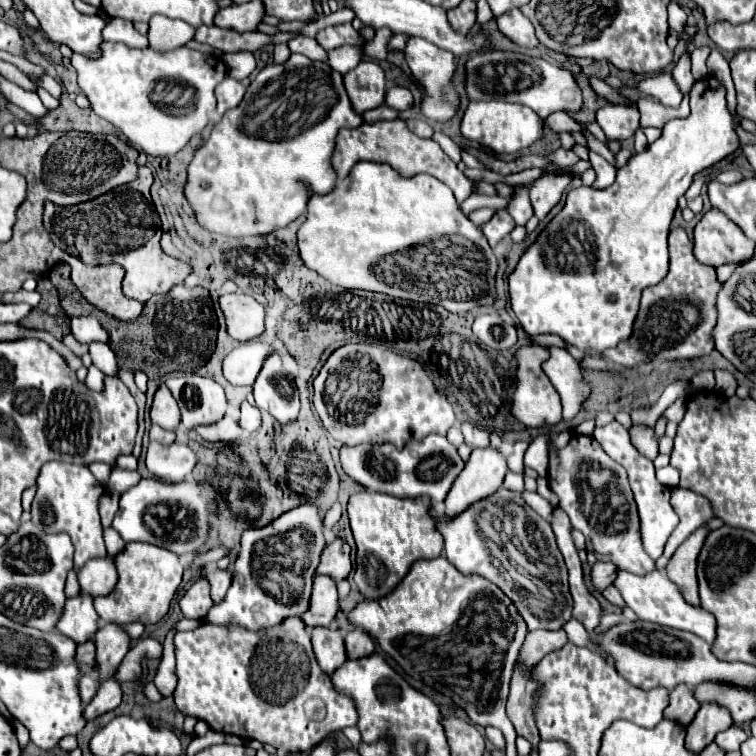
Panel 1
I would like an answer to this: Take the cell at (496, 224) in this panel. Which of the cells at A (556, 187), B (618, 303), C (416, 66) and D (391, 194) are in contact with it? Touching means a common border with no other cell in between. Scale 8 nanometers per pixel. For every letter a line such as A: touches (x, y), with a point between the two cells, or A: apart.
A: apart
B: apart
C: apart
D: touches (487, 239)

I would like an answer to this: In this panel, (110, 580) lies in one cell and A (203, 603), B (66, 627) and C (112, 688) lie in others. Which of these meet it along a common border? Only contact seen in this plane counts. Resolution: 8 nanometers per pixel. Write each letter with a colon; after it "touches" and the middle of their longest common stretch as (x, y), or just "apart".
A: apart
B: touches (86, 593)
C: apart

